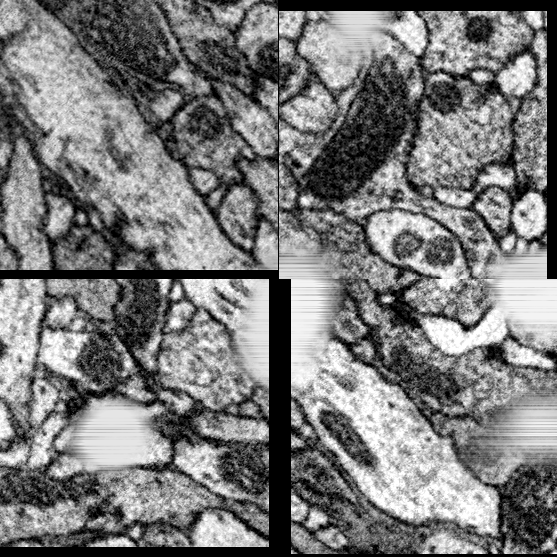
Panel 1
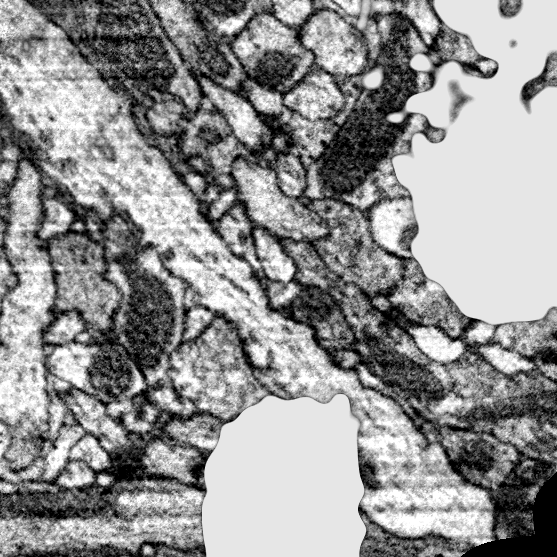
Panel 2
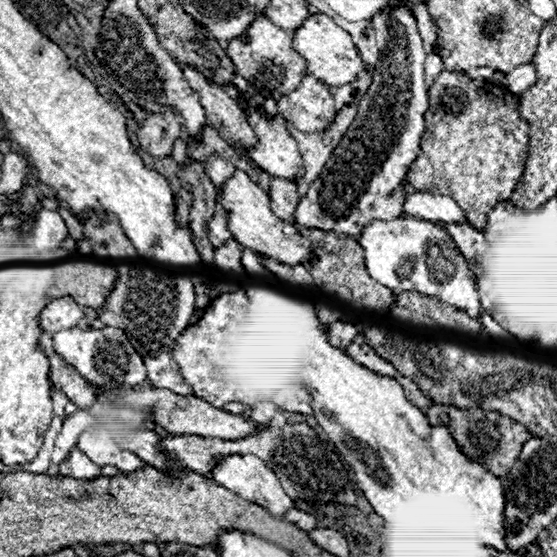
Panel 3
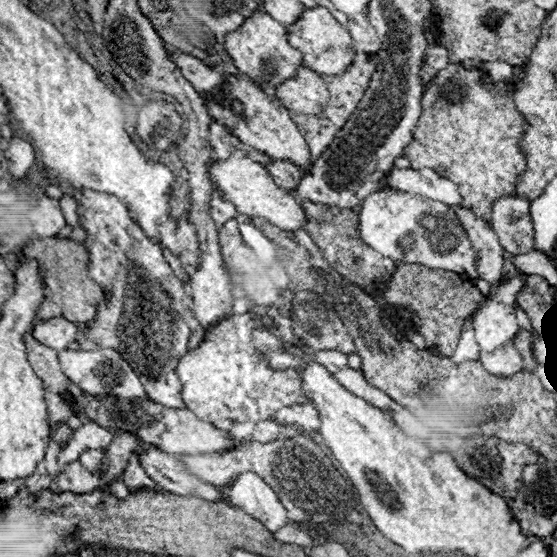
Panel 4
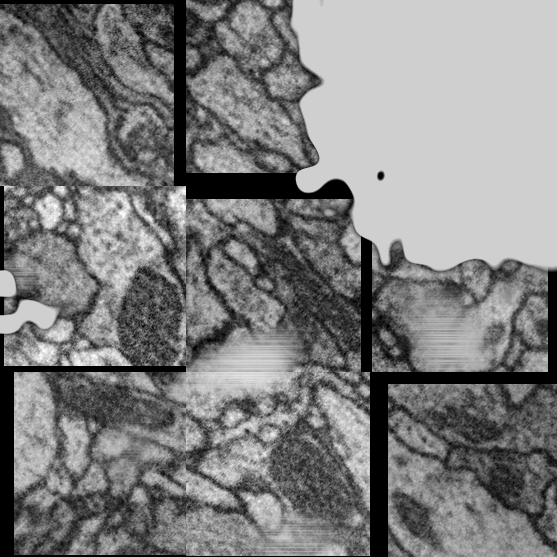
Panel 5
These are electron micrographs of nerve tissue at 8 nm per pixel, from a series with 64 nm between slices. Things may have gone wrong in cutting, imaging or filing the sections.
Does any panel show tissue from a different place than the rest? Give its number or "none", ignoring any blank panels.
none

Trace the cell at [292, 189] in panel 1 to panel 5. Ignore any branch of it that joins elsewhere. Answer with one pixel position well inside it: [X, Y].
[272, 161]

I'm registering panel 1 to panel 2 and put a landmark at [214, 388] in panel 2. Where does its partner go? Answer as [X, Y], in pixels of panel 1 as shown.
[204, 377]

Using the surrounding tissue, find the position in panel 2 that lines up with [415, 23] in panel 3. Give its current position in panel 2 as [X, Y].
[416, 16]

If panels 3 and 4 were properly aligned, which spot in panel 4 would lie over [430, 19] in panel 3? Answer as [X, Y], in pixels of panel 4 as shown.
[431, 12]

